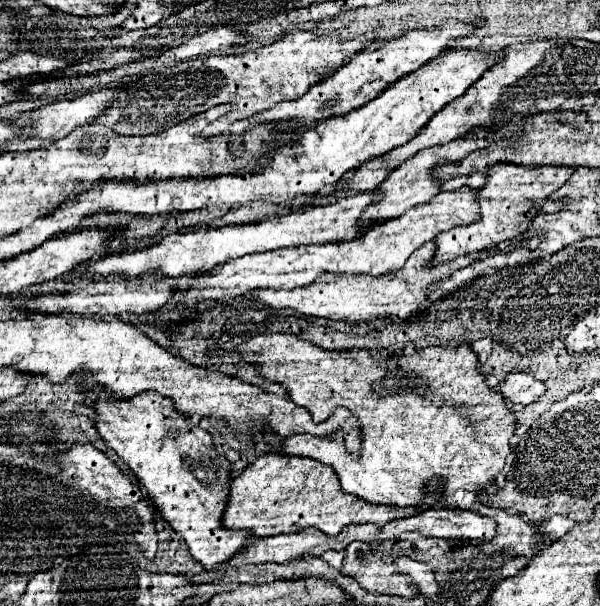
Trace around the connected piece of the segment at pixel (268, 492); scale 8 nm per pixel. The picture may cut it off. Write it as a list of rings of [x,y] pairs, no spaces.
[[[264,454],[250,464],[238,478],[232,480],[232,492],[224,514],[224,526],[230,530],[248,530],[256,538],[296,532],[300,528],[314,526],[326,536],[336,536],[350,524],[376,524],[384,526],[396,518],[414,516],[418,508],[376,506],[354,494],[346,494],[340,488],[338,476],[330,466],[324,466],[312,458]]]

